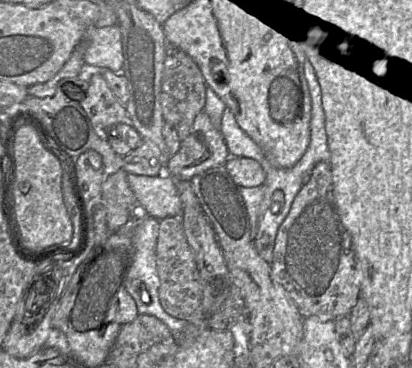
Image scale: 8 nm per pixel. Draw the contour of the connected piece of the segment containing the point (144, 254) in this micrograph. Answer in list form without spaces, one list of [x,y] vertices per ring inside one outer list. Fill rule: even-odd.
[[[144,216],[137,222],[131,236],[133,245],[133,259],[125,281],[125,289],[134,299],[138,314],[156,317],[162,321],[172,333],[174,333],[181,330],[188,323],[188,321],[169,315],[164,311],[160,304],[158,295],[160,280],[156,268],[158,230],[159,220],[153,217]],[[143,288],[149,293],[149,303],[145,303],[141,298],[141,290]]]

